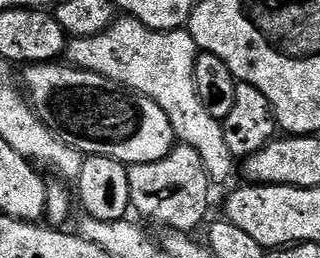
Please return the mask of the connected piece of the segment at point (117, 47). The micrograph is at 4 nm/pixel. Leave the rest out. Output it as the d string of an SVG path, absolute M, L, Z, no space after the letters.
M118 17L106 31L94 36L71 38L65 62L71 67L100 73L114 83L123 84L129 91L148 97L168 113L168 121L179 144L196 149L211 184L225 181L236 172L236 156L224 142L221 122L209 115L196 97L196 57L200 54L189 30L157 31L139 19Z

